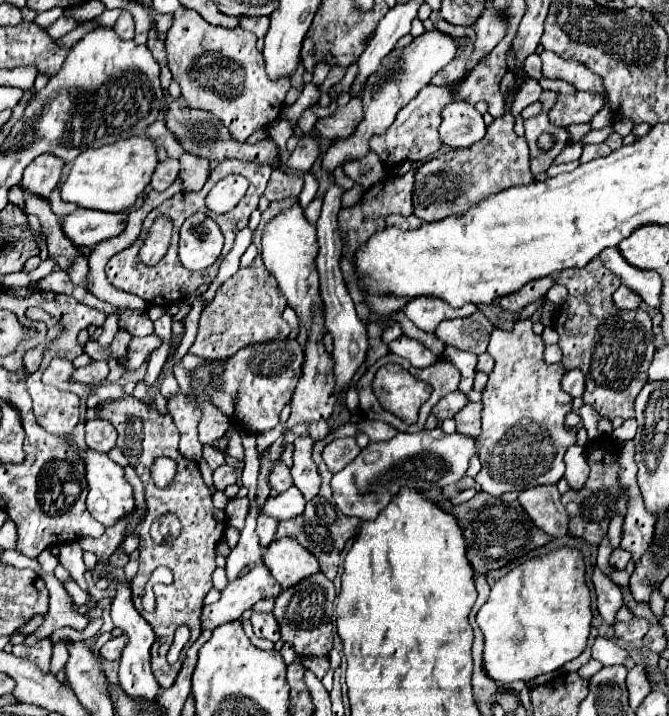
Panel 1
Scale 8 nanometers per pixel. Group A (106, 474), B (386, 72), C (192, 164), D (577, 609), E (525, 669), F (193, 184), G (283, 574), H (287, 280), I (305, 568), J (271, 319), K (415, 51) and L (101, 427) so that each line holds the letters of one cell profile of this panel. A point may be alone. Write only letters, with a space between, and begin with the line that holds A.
A
B K
C F
D E
G I
H
J
L

